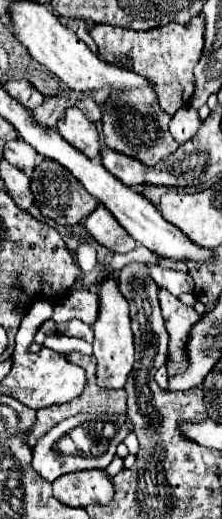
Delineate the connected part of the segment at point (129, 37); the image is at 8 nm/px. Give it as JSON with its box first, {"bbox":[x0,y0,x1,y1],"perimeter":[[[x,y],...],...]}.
{"bbox":[89,18,203,116],"perimeter":[[[193,18],[189,24],[171,22],[161,28],[153,28],[147,32],[135,32],[131,28],[117,28],[111,24],[93,24],[89,28],[91,38],[99,48],[99,56],[105,62],[127,60],[131,70],[151,78],[157,86],[161,108],[173,116],[181,106],[189,104],[193,96],[193,68],[203,52],[203,18]]]}

